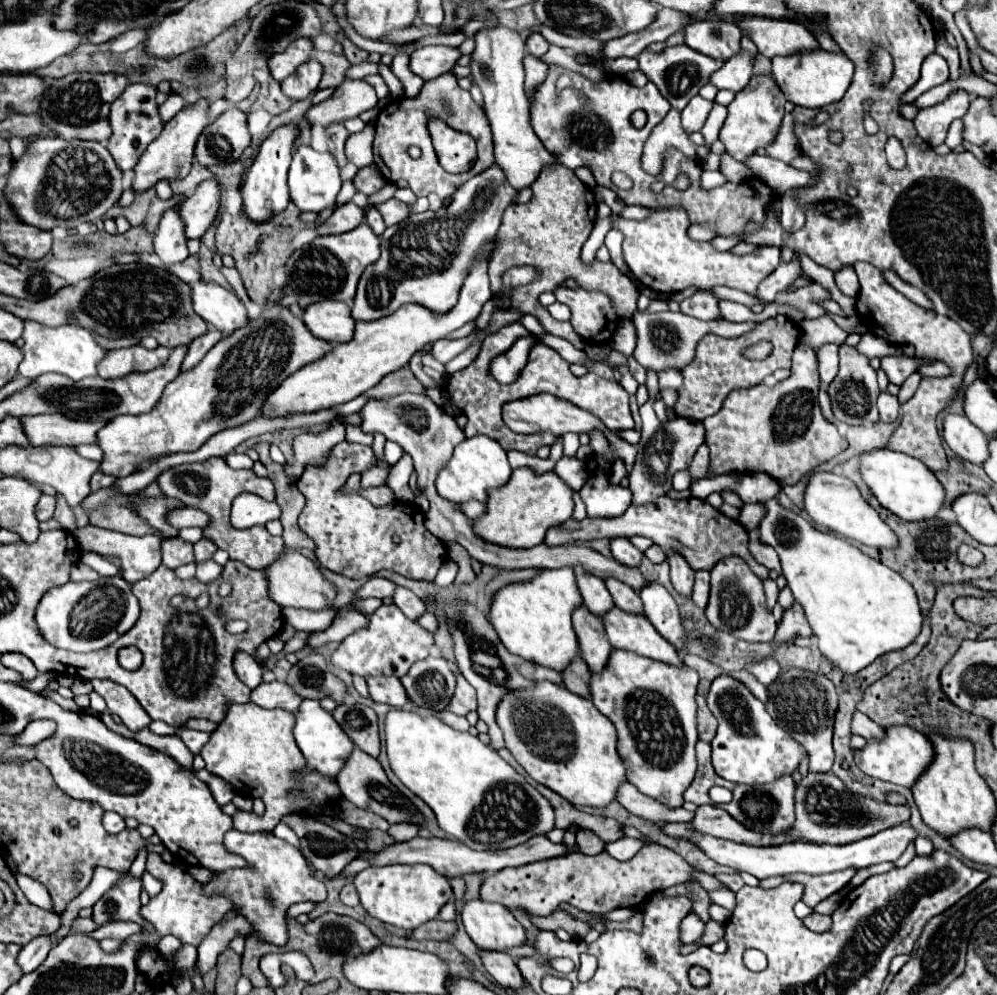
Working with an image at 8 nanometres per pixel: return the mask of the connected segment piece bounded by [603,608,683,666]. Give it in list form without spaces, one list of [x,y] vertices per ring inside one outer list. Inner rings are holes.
[[[613,608],[611,614],[603,616],[605,632],[613,648],[631,650],[639,656],[647,656],[671,666],[683,666],[683,660],[671,642],[665,642],[657,634],[655,626],[645,616],[625,614],[619,608]]]

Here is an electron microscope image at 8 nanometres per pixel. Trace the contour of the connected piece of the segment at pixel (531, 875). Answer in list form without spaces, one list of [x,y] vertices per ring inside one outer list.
[[[647,842],[631,860],[621,862],[615,860],[609,852],[599,852],[595,856],[587,856],[583,852],[567,854],[559,858],[549,858],[541,862],[523,864],[517,868],[503,868],[495,874],[489,874],[481,882],[479,896],[485,902],[499,902],[507,908],[519,908],[531,916],[549,916],[561,904],[571,904],[581,912],[599,912],[607,914],[617,908],[639,908],[643,900],[651,896],[651,892],[665,890],[673,884],[681,884],[687,880],[697,880],[709,892],[727,888],[715,876],[705,874],[701,870],[693,870],[685,858],[675,854],[673,850]]]

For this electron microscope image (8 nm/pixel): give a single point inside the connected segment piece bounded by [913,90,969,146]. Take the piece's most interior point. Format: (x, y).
(931, 123)

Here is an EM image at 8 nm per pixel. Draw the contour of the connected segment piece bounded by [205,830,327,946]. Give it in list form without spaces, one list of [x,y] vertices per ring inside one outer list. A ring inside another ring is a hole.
[[[229,830],[223,838],[223,844],[229,852],[243,856],[247,860],[247,866],[219,872],[209,884],[205,884],[205,892],[229,896],[233,900],[233,906],[239,908],[241,914],[249,918],[255,934],[261,934],[261,938],[277,946],[285,944],[287,908],[295,902],[305,902],[305,900],[323,902],[327,898],[327,890],[323,882],[309,874],[307,862],[295,846],[275,838],[273,834],[263,834],[263,832],[247,834],[239,830]]]

